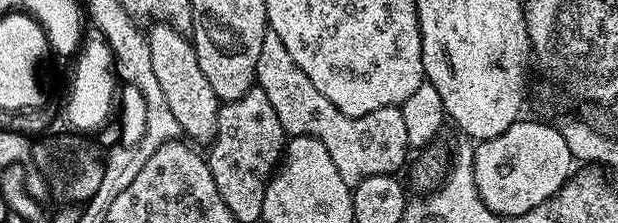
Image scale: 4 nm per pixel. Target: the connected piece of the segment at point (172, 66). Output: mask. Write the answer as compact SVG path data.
M161 24L149 27L148 41L156 81L160 83L160 89L168 99L168 108L172 108L172 116L176 116L176 124L180 124L182 134L194 144L213 142L220 103L216 92L212 92L204 72L200 69L200 60L196 60L193 41L176 28Z

